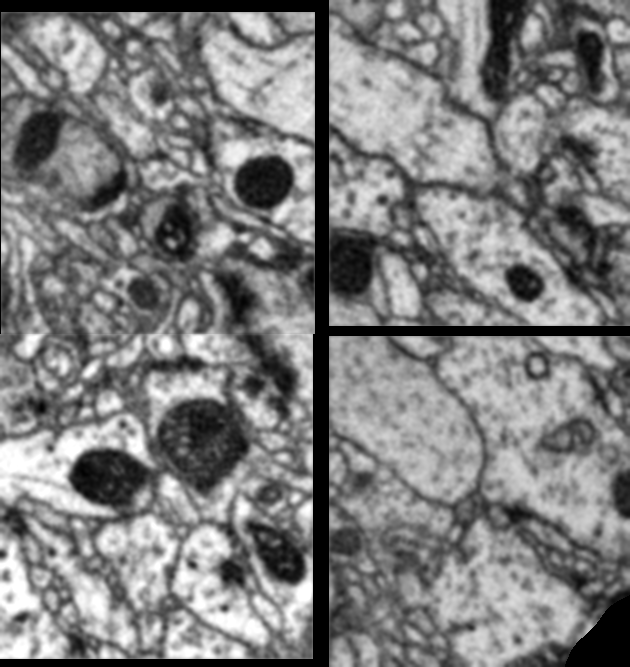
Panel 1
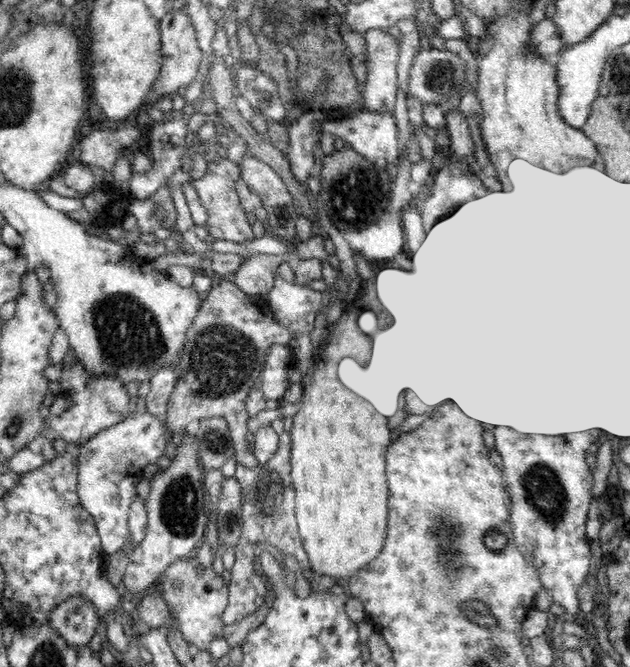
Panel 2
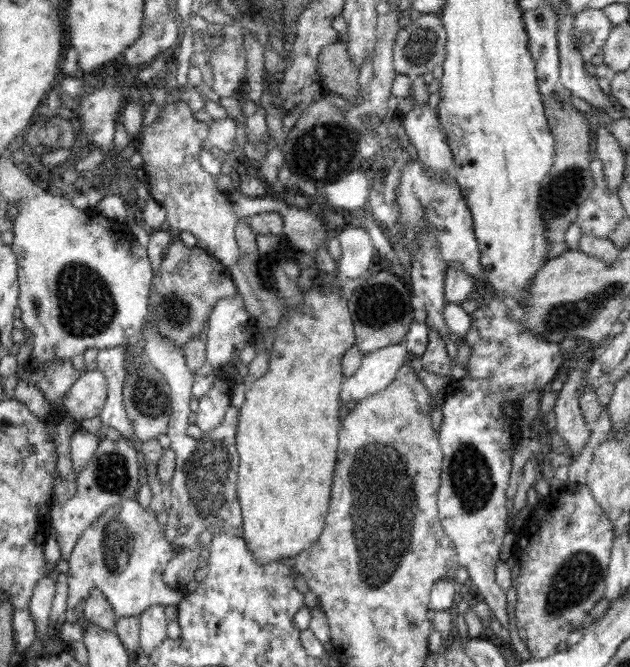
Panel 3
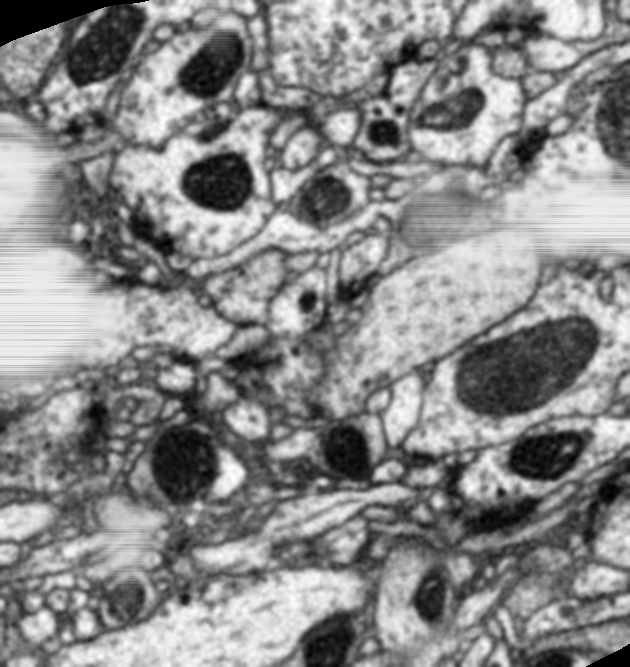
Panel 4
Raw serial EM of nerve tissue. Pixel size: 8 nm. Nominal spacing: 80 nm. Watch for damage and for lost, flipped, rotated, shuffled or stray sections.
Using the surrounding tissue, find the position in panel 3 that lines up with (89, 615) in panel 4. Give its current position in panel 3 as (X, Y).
(424, 4)

